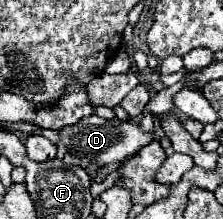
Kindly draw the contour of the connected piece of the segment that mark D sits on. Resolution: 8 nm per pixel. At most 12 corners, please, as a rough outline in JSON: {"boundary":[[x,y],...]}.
{"boundary":[[91,115],[59,129],[65,165],[107,165],[153,139],[131,121]]}

